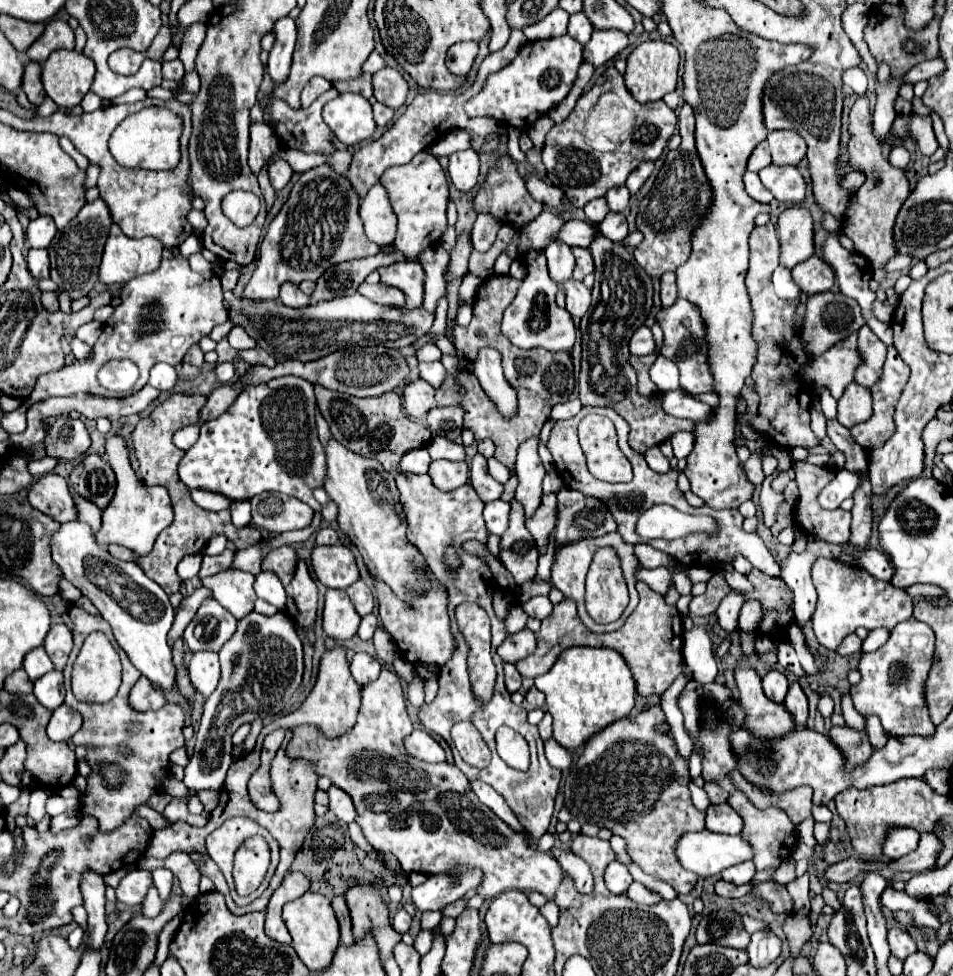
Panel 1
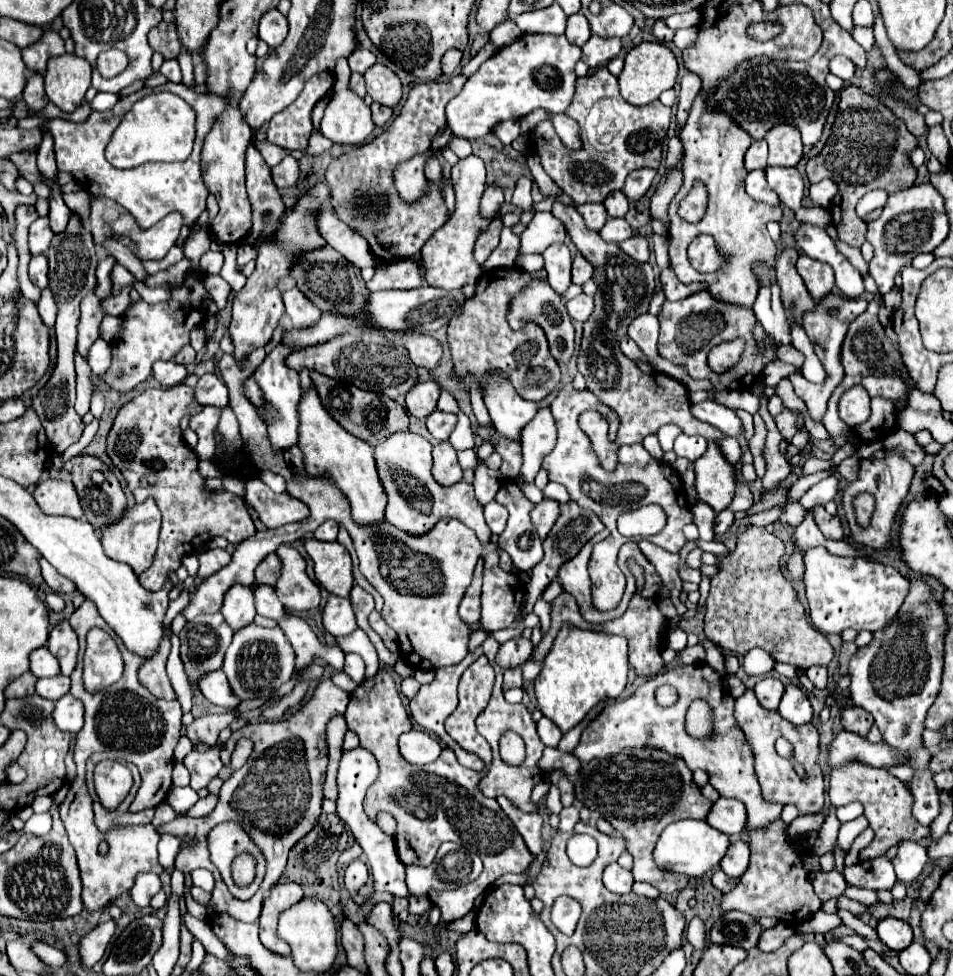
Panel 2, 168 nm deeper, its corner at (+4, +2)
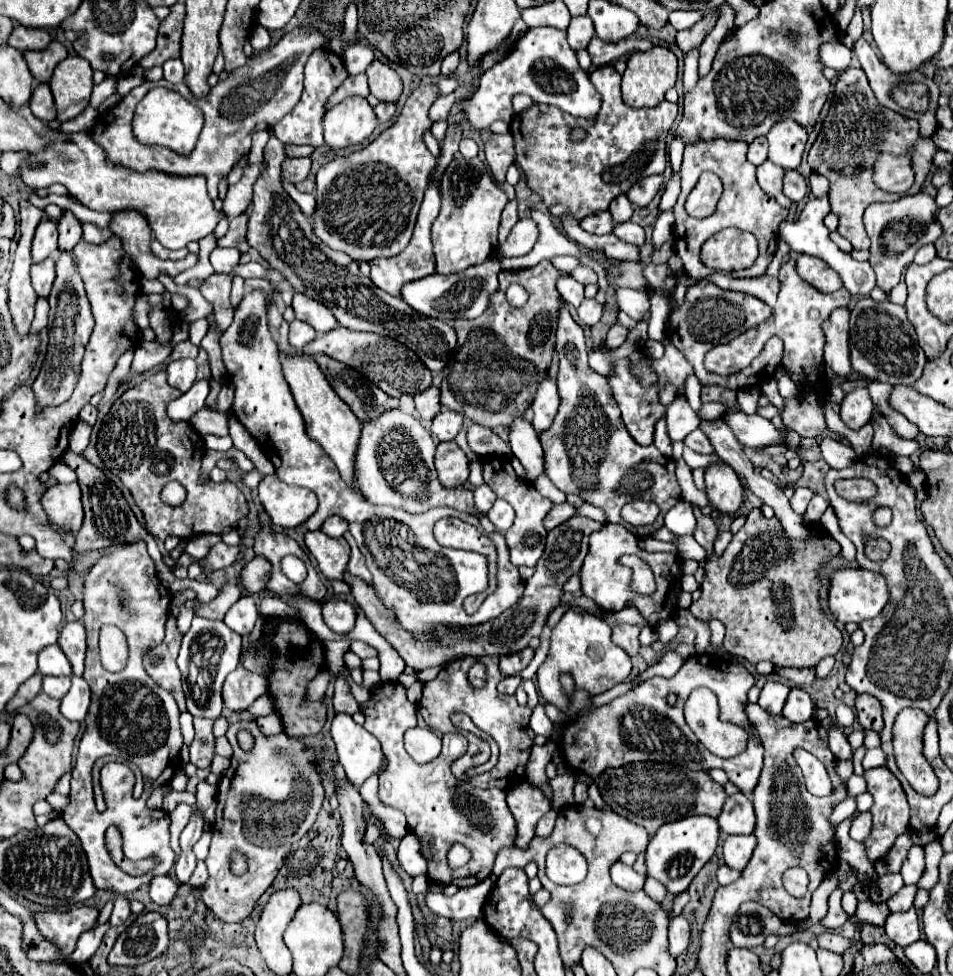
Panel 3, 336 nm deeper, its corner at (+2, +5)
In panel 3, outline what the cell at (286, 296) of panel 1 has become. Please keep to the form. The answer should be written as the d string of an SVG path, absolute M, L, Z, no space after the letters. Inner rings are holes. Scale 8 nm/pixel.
M295 293L291 307L295 309L295 317L299 321L309 323L317 333L327 333L333 327L337 327L337 319L333 317L333 313L323 303L317 303L307 295Z

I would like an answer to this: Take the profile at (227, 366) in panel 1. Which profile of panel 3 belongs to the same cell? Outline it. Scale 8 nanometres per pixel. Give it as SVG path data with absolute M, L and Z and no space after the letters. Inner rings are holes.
M201 379L201 381L195 381L193 383L193 387L187 391L187 393L183 393L179 399L175 399L175 401L171 401L169 403L169 417L173 419L173 421L189 421L191 419L191 415L195 415L203 405L205 405L205 399L207 399L207 395L209 395L209 391L211 391L211 383L209 383L209 379Z

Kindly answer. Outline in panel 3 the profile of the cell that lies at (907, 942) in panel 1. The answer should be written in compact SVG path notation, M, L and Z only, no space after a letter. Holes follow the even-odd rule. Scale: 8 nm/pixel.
M909 909L905 913L891 913L885 921L885 933L901 947L919 941L921 931L919 931L919 919L915 909Z

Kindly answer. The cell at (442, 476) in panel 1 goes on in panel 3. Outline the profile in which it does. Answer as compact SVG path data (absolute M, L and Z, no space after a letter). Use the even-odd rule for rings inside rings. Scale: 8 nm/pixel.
M445 441L437 445L435 453L435 469L439 475L441 485L445 487L459 487L469 477L469 459L461 451L461 447L455 441Z

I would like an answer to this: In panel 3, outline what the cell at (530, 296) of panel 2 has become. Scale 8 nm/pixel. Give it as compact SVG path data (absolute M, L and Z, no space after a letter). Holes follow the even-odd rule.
M565 303L561 305L561 311L559 311L555 349L557 349L557 355L561 359L559 361L559 375L557 375L561 405L559 405L559 413L555 415L551 429L539 435L539 441L541 441L543 451L545 451L545 473L547 473L547 477L555 483L557 489L561 489L565 493L575 493L583 501L603 509L607 523L621 523L623 525L619 511L631 499L657 503L661 507L661 513L651 527L631 527L631 525L627 525L627 529L633 531L633 535L639 535L639 537L647 537L647 535L655 533L657 529L663 527L665 513L679 501L679 495L681 495L681 487L679 487L677 477L675 477L675 461L671 457L661 455L655 445L641 447L631 439L631 435L627 433L627 429L621 421L621 413L619 413L619 407L617 407L617 403L611 395L607 379L603 375L591 371L589 365L587 365L583 327L573 321L569 307Z

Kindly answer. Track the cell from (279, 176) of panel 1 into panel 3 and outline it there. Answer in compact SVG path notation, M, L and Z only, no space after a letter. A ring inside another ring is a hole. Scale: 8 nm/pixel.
M305 157L305 159L285 159L285 163L281 167L281 179L297 185L297 183L305 181L309 169L311 169L311 159L309 157Z

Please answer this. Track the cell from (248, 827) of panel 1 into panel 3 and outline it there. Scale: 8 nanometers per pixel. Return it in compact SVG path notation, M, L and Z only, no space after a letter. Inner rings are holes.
M237 851L231 855L231 871L233 871L233 875L245 875L245 871L247 871L245 857Z

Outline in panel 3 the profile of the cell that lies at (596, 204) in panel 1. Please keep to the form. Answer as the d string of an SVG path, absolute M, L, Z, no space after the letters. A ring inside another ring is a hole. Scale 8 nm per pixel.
M597 211L597 215L587 215L587 217L581 221L581 227L583 227L587 233L595 233L595 235L609 233L609 231L613 229L611 213L609 213L609 211Z

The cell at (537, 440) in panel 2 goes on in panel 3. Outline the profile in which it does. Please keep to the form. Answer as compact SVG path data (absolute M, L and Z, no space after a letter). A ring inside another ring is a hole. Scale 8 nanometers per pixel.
M545 377L537 389L537 395L533 399L533 427L537 433L547 431L557 415L559 407L559 395L557 395L557 385L549 377Z

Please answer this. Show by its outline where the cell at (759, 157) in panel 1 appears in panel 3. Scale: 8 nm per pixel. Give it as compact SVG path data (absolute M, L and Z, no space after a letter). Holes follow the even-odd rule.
M757 137L757 139L749 145L747 159L749 159L753 165L761 165L763 161L767 161L767 137Z

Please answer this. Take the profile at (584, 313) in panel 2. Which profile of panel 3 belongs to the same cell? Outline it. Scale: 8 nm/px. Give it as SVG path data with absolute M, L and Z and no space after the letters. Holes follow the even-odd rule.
M585 299L585 301L581 303L581 307L577 307L577 315L579 315L579 319L581 319L585 325L593 327L593 325L597 325L597 323L601 321L603 305L599 305L595 299Z

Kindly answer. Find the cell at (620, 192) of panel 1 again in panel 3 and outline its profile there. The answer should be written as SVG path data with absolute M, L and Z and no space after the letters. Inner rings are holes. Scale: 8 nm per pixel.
M619 195L617 199L613 199L613 203L609 205L609 213L613 215L613 221L615 221L615 223L629 221L633 209L631 209L631 203L629 203L627 195Z

